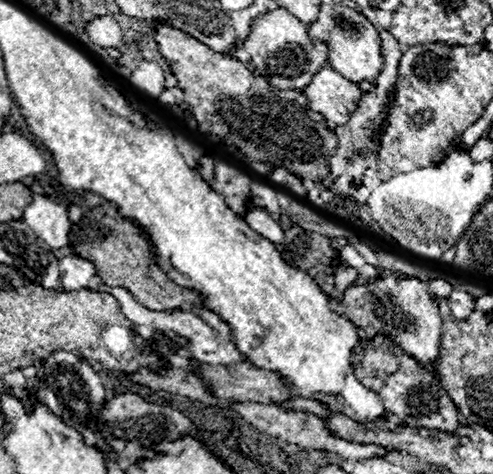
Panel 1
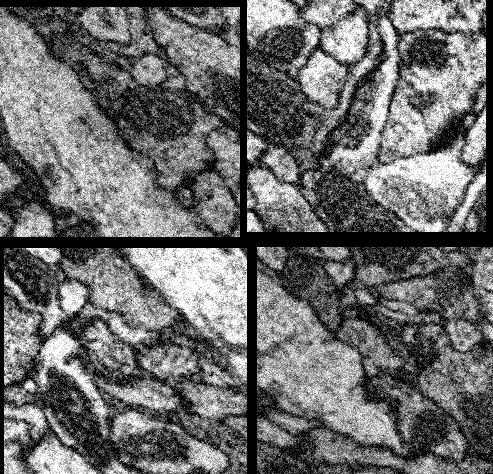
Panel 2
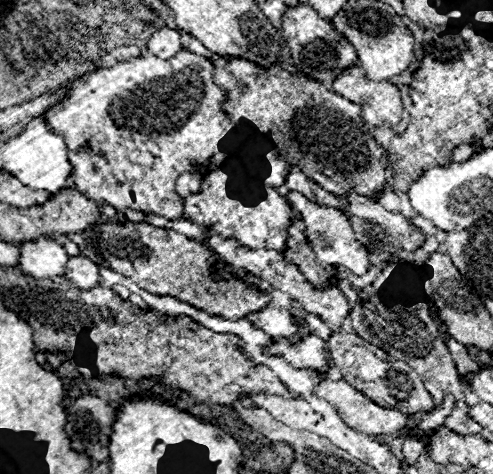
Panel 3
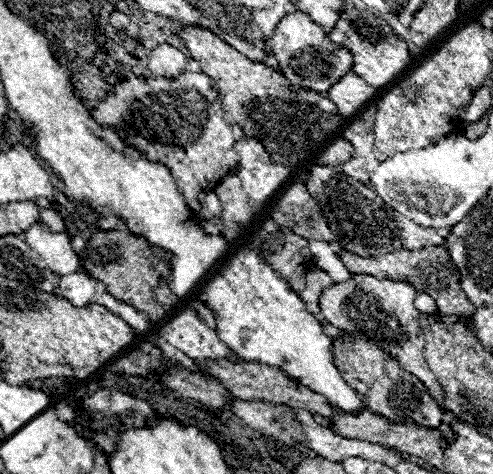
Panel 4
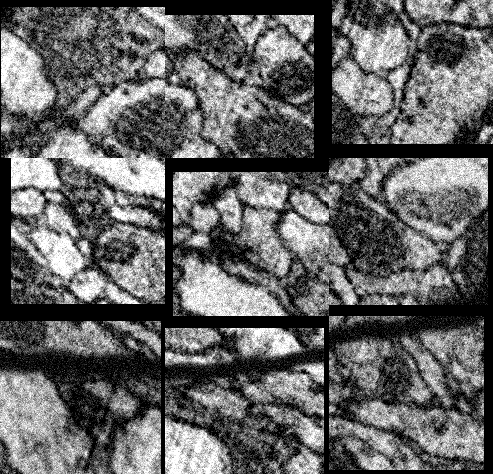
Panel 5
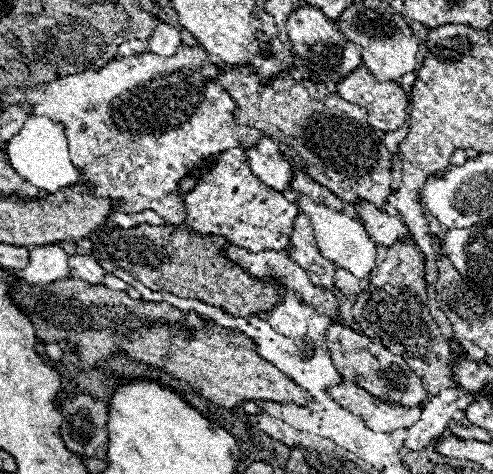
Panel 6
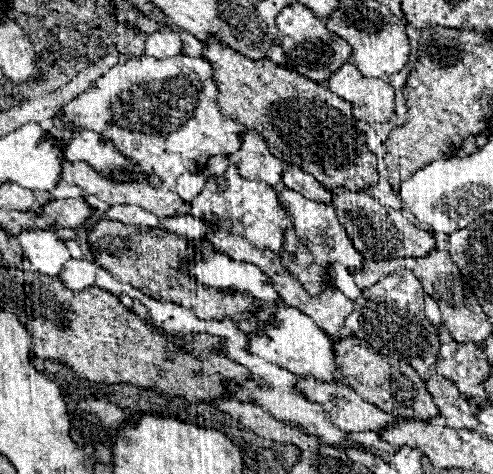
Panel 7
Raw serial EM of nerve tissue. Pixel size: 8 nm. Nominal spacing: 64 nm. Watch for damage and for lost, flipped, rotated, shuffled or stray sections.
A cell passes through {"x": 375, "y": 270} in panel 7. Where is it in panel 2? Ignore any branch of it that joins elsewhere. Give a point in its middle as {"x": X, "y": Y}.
{"x": 449, "y": 293}

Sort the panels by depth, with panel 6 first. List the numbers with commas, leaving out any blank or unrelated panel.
6, 3, 7, 5, 4, 1, 2

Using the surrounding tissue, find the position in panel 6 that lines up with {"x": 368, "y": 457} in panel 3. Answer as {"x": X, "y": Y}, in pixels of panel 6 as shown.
{"x": 368, "y": 457}

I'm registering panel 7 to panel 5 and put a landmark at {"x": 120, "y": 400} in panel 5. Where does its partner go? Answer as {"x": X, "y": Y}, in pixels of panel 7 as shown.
{"x": 127, "y": 419}

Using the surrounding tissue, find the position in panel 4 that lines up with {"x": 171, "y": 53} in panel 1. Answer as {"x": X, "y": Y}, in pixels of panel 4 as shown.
{"x": 187, "y": 43}

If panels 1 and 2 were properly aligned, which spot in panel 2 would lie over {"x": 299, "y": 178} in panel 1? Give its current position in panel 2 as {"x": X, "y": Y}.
{"x": 297, "y": 161}

